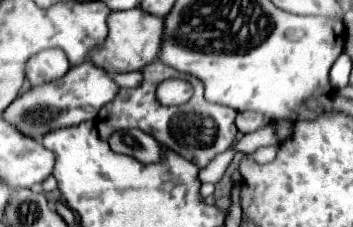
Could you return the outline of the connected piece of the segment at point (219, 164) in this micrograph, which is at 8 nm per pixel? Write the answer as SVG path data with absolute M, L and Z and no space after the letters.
M230 148L230 150L226 150L226 152L222 152L212 164L208 164L208 168L200 170L200 174L198 174L200 182L212 182L212 184L216 184L216 182L224 176L224 172L226 172L228 164L232 162L234 154L236 154L236 150Z

